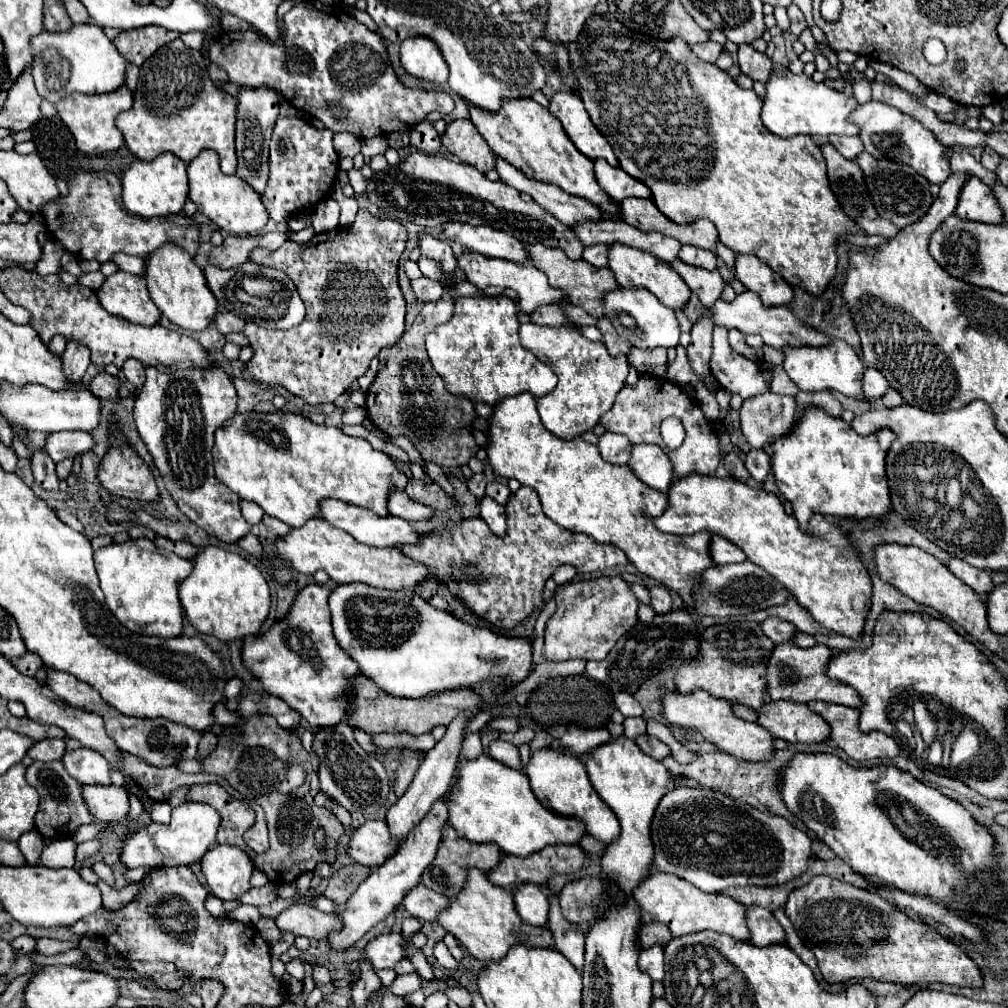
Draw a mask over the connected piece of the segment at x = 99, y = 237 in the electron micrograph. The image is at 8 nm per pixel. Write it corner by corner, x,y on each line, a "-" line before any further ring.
81,171
68,181
68,195
66,197
58,197
56,201
48,201
42,207
42,219
46,223
48,235
52,239
58,239
62,243
62,247
76,255
78,259
96,259
98,263
110,261
112,253
130,253
130,255
148,255
154,249
158,249
162,243
176,243
182,245
190,255
196,253
198,247
198,229
196,229
196,221
190,217
178,217
178,215
168,215
168,217
152,217
152,219
144,219
138,215
128,213
122,207
122,201
118,205
118,197
120,197
120,179
114,173
104,173
104,171

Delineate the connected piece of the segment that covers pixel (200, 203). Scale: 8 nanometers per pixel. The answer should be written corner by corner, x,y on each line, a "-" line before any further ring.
210,149
200,151
200,155
188,163
188,187
188,199
220,229
236,235
248,235
260,231
268,221
268,213
260,201
260,195
248,183
240,181
240,177
222,173
216,153

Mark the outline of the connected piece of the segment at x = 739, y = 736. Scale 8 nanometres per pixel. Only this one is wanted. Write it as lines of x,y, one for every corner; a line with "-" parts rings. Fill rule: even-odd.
696,689
688,695
682,695
678,691
666,691
662,695
662,713
670,725
674,725
682,731
688,731
688,733
700,733
706,741
714,743
718,749
722,749
738,759
764,761
764,759
772,757
772,751
774,751
772,735
764,727
736,717
732,713
732,707
728,701
716,699
706,691

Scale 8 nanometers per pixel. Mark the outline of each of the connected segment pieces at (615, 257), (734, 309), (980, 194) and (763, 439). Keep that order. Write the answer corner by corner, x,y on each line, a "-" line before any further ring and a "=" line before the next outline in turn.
614,241
614,243
608,245
608,267
614,273
618,285
622,285
622,287
646,287
648,291
652,291
670,309
684,307
684,303
690,297
688,285
684,285
684,279
672,269
672,265
658,259
658,257
654,257
648,251
628,247
628,245
620,243
620,241
=
744,291
744,293
736,295
736,299
732,303
718,299
712,307
704,307
704,311
698,319
704,319
704,317
710,317
712,325
716,325
716,327
738,329
746,335
760,335
764,339
764,343
774,347
774,349
780,349
784,345
794,345
794,347
798,347
798,345
824,345
824,343
830,341
820,331
812,329
806,323
800,323
790,313
790,309
786,309
786,307
766,307
762,303
762,299
756,297
756,293
752,293
752,291
=
968,177
962,185
954,215
968,221
1002,223
1002,213
990,193
990,187
984,185
978,177
=
772,391
750,397
740,407
740,425
746,441
754,449
770,445
772,435
788,433
796,419
794,397
776,395

